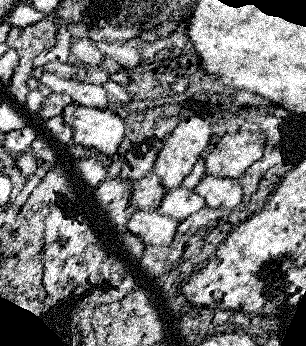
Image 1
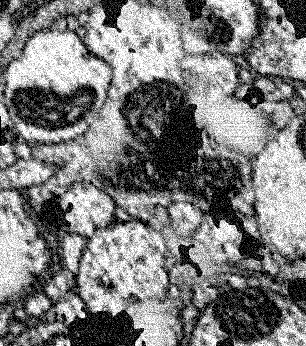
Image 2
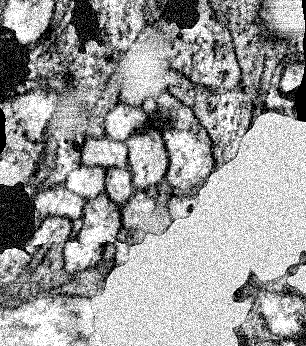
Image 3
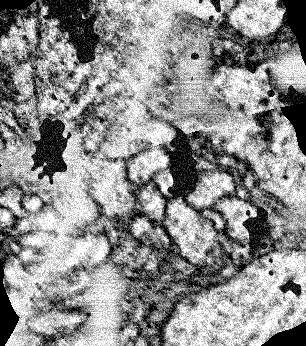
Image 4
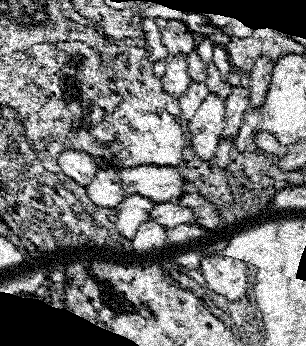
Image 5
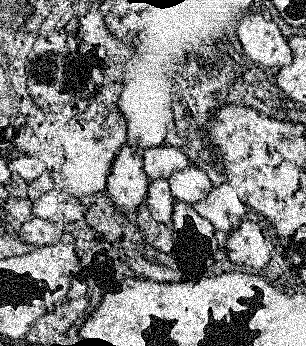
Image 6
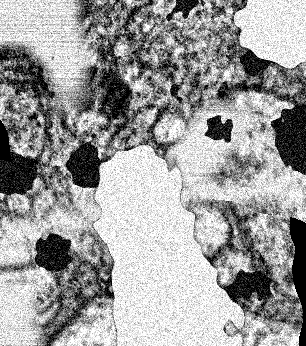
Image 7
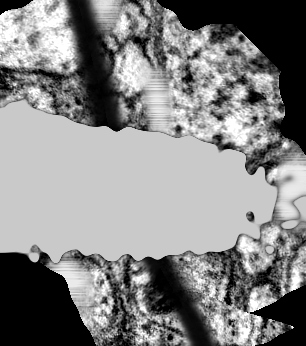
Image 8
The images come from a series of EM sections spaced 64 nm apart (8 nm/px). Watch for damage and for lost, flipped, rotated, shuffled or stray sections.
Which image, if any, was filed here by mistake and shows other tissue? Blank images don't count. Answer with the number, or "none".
2

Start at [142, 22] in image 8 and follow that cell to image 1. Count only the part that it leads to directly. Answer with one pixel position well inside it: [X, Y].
[236, 150]

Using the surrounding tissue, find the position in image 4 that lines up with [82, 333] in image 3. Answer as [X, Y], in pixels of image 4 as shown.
[273, 295]

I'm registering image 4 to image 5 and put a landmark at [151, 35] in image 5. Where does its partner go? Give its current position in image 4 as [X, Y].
[1, 204]

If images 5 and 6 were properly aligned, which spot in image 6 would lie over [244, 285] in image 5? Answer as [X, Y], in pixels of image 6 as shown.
[248, 261]

